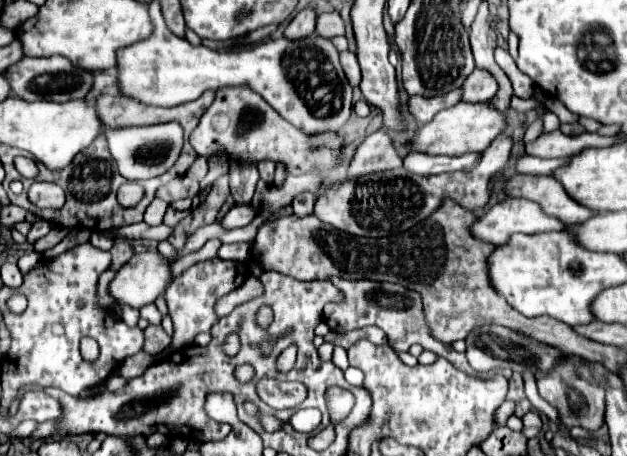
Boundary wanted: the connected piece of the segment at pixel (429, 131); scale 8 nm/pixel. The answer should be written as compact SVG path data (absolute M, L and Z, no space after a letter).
M458 102L454 108L446 108L434 116L432 122L414 130L414 140L406 146L410 152L460 156L462 152L484 152L488 144L506 128L506 114L498 112L490 104L466 104Z

